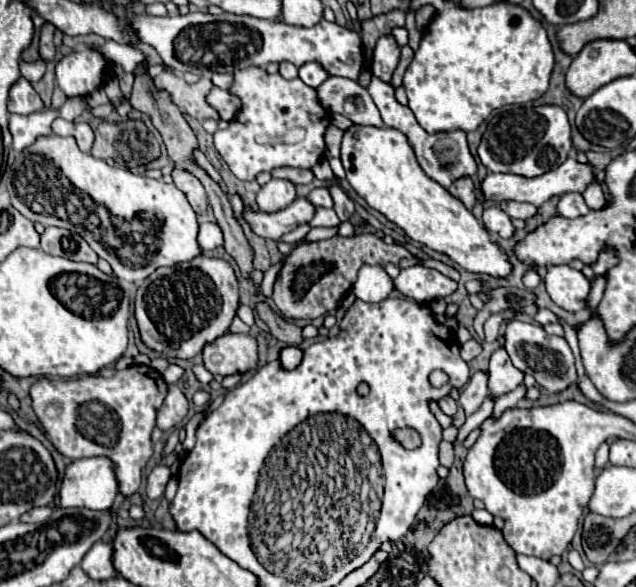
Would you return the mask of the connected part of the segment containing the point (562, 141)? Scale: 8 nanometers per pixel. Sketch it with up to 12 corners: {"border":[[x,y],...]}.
{"border":[[511,105],[479,145],[493,173],[537,177],[569,157],[563,107]]}

